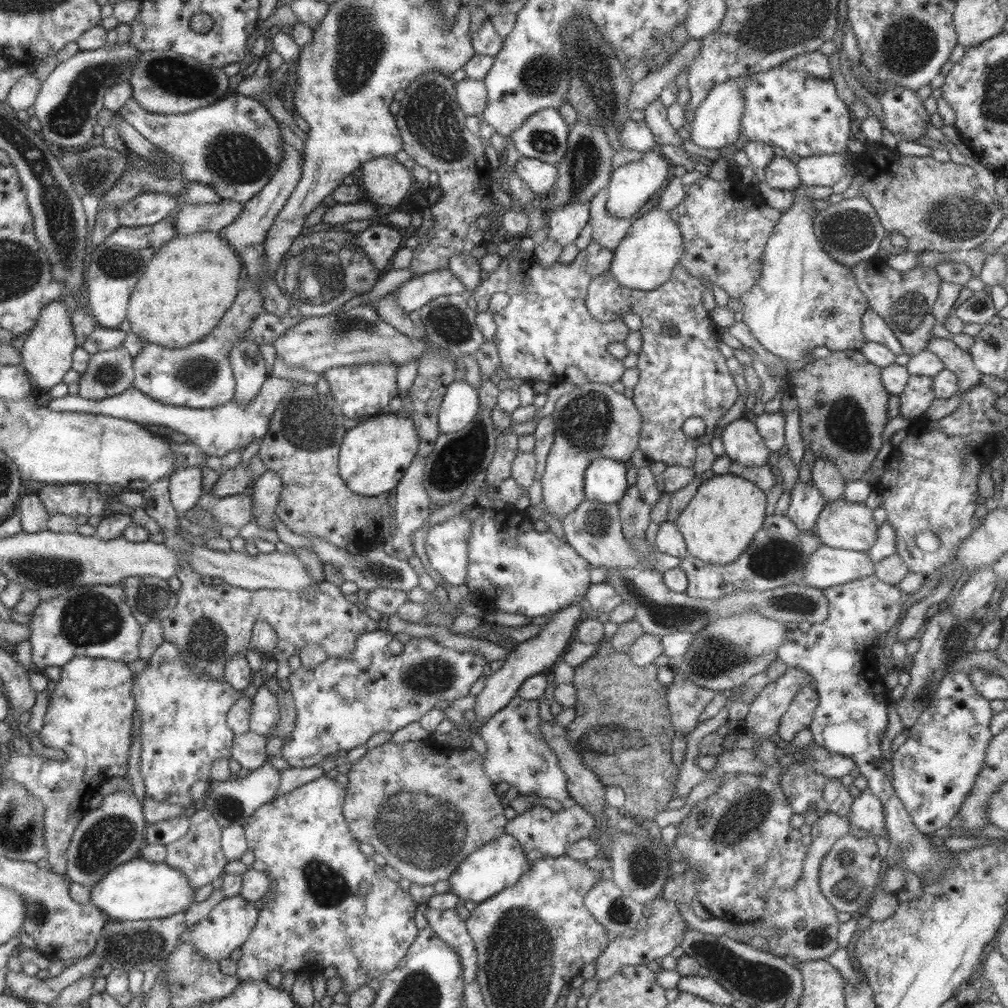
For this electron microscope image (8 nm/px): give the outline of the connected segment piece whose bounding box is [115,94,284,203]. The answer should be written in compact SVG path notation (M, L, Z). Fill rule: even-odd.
M241 94L227 96L221 102L204 106L183 114L155 114L139 106L135 99L127 100L117 112L131 124L155 148L167 153L181 163L181 172L188 181L197 181L211 187L221 198L228 198L236 203L247 202L255 193L269 182L277 164L283 158L283 139L278 122L261 105L257 98Z

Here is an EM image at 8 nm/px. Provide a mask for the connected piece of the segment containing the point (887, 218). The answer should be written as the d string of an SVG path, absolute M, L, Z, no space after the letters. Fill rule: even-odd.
M866 145L863 155L845 154L846 172L852 178L859 176L858 194L863 194L869 204L875 209L881 226L887 231L887 236L880 240L880 248L888 254L903 254L904 252L921 253L923 251L962 253L981 245L995 230L1003 218L1002 208L997 208L997 201L977 183L975 172L968 165L956 164L952 161L938 162L931 156L905 156L896 154L895 150L886 146ZM890 233L902 234L906 246L893 246Z

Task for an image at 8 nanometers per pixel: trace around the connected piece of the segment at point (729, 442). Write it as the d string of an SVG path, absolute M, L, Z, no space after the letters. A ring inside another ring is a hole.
M741 417L733 420L723 426L720 437L731 461L748 468L766 465L770 450L763 444L754 422Z

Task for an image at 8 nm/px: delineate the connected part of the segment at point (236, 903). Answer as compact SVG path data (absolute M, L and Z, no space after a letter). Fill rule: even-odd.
M240 895L225 898L218 902L206 917L201 918L191 928L186 928L180 936L179 944L191 942L196 952L199 952L204 960L218 962L223 958L228 958L229 953L246 942L251 929L257 922L257 917L258 910L255 909L253 901L245 900Z

